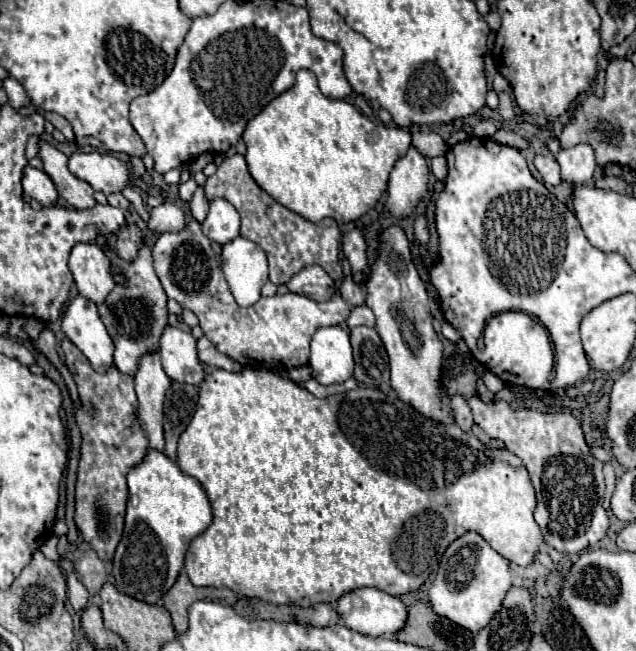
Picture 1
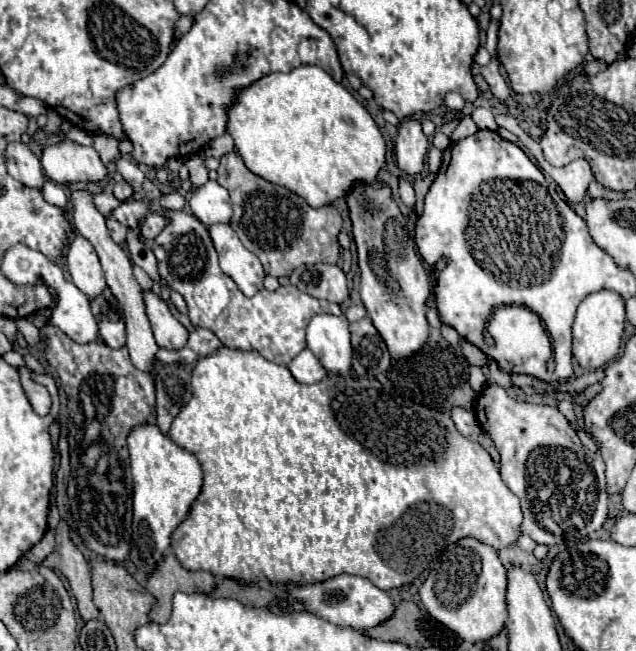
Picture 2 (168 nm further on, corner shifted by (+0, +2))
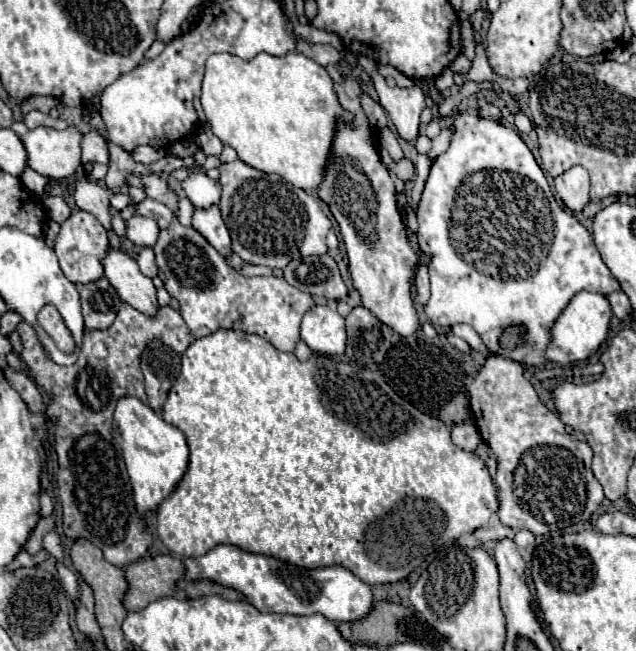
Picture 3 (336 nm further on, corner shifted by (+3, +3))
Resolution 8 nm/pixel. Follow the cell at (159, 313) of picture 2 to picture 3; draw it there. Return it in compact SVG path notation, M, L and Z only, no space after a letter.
M108 249L102 257L104 277L118 291L120 299L142 311L144 315L154 315L158 311L156 287L150 277L142 275L138 263L122 249Z

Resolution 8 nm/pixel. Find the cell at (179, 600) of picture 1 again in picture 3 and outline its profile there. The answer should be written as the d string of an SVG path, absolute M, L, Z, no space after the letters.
M154 555L128 565L124 575L128 581L124 607L128 611L140 611L176 589L176 581L184 575L184 565L180 557Z

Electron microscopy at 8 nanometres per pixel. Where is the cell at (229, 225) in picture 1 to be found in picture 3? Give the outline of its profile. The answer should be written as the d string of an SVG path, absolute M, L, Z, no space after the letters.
M192 171L182 181L182 189L186 191L192 205L198 209L206 209L210 205L216 205L220 201L220 193L222 193L220 183L210 179L204 171Z

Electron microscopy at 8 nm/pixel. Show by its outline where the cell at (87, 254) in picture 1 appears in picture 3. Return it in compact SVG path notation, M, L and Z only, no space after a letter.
M76 211L72 213L64 223L60 223L60 233L56 235L54 241L54 251L56 257L60 261L60 269L62 273L76 285L84 285L90 281L96 281L104 275L104 267L102 267L102 257L108 249L108 235L106 229L96 221L96 217L92 217L86 211Z

